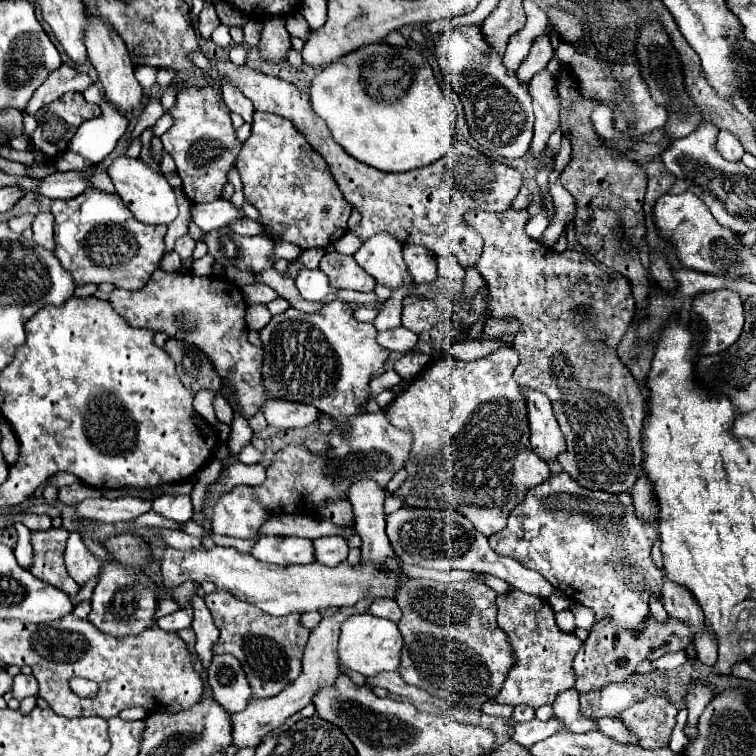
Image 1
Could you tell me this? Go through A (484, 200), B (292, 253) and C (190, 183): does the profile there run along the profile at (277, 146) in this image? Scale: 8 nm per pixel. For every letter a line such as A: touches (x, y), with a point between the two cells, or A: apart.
A: touches (313, 149)
B: touches (293, 243)
C: touches (238, 153)

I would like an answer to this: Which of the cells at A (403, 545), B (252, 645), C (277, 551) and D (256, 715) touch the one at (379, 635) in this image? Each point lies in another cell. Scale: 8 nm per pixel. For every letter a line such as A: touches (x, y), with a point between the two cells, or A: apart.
A: apart
B: apart
C: apart
D: touches (339, 633)

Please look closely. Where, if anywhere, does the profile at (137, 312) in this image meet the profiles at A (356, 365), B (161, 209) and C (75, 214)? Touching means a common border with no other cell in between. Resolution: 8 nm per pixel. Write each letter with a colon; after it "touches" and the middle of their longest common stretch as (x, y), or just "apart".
A: touches (262, 372)
B: apart
C: touches (137, 289)

